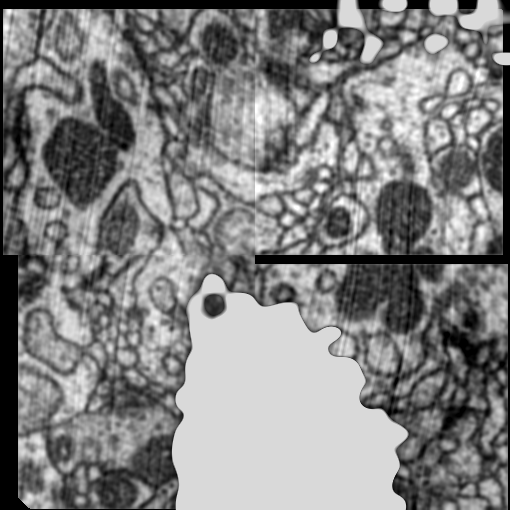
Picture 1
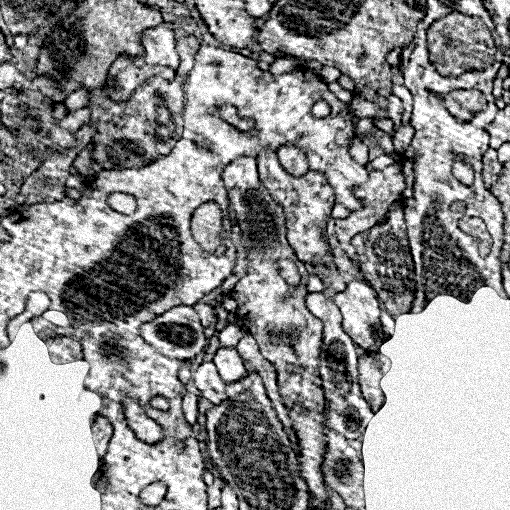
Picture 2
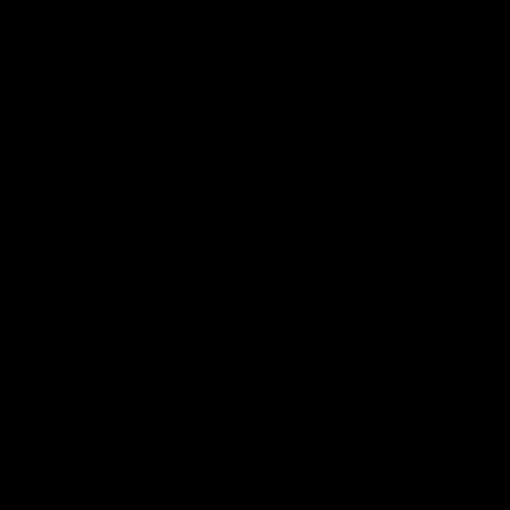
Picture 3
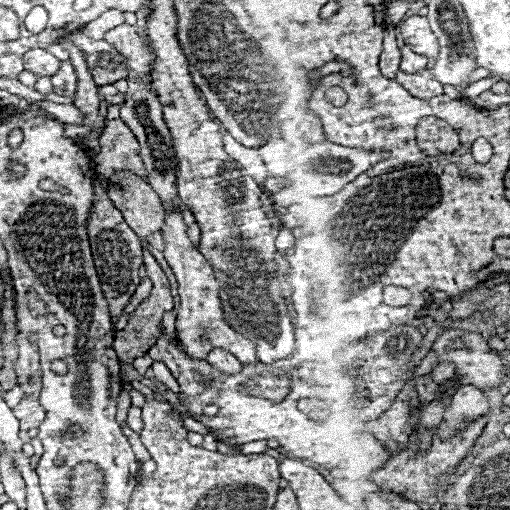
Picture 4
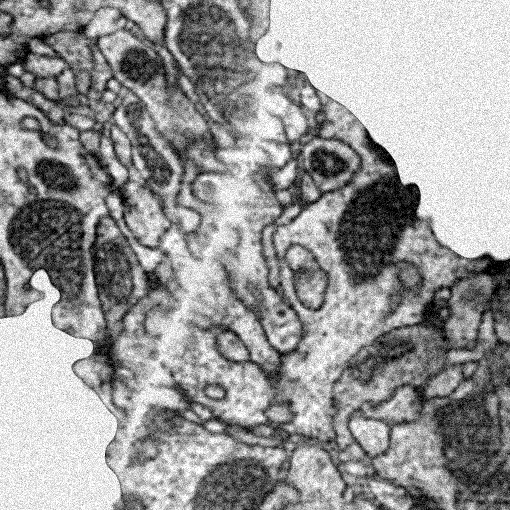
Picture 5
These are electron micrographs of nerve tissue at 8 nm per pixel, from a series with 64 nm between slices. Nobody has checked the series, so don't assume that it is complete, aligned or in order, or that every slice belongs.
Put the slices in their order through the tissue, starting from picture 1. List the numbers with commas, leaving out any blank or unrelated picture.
1, 5, 2, 4

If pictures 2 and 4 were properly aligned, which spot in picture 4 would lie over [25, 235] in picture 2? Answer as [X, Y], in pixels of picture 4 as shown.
[482, 246]

